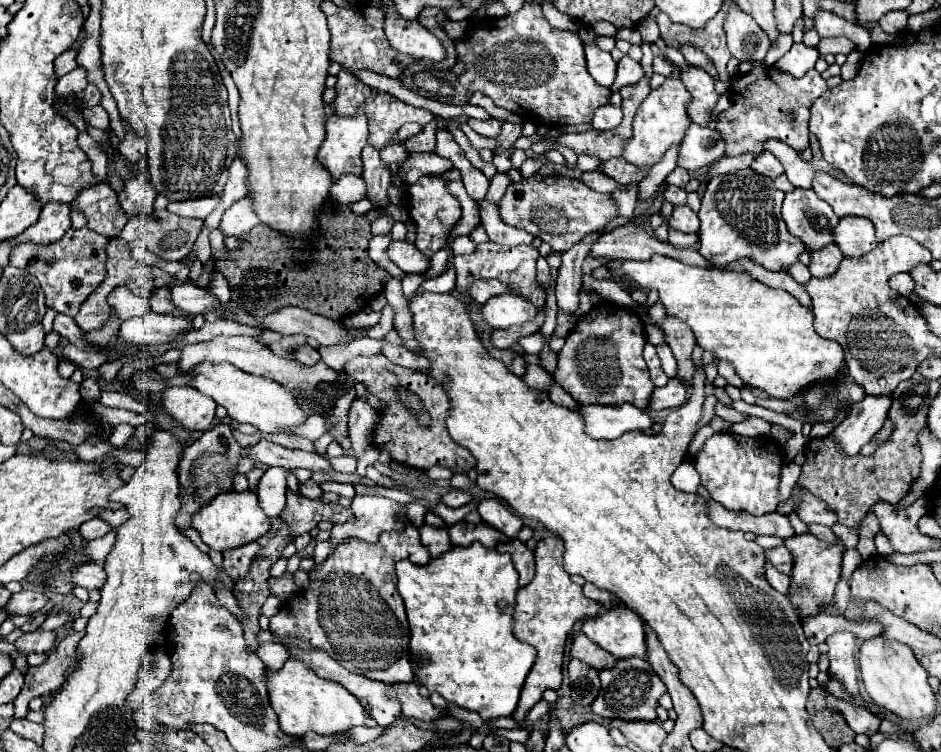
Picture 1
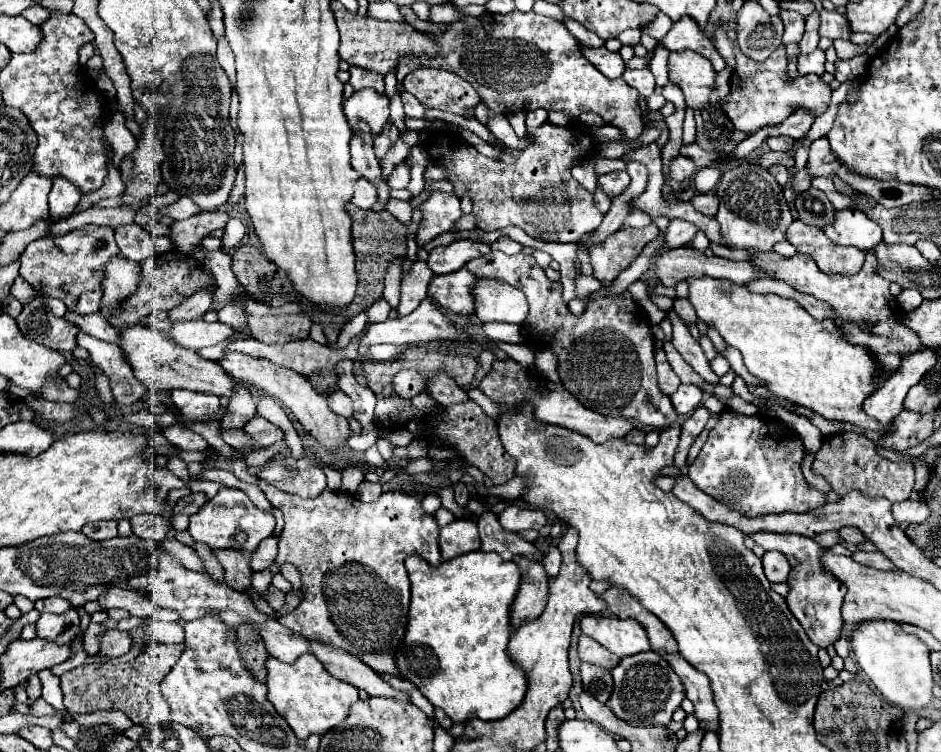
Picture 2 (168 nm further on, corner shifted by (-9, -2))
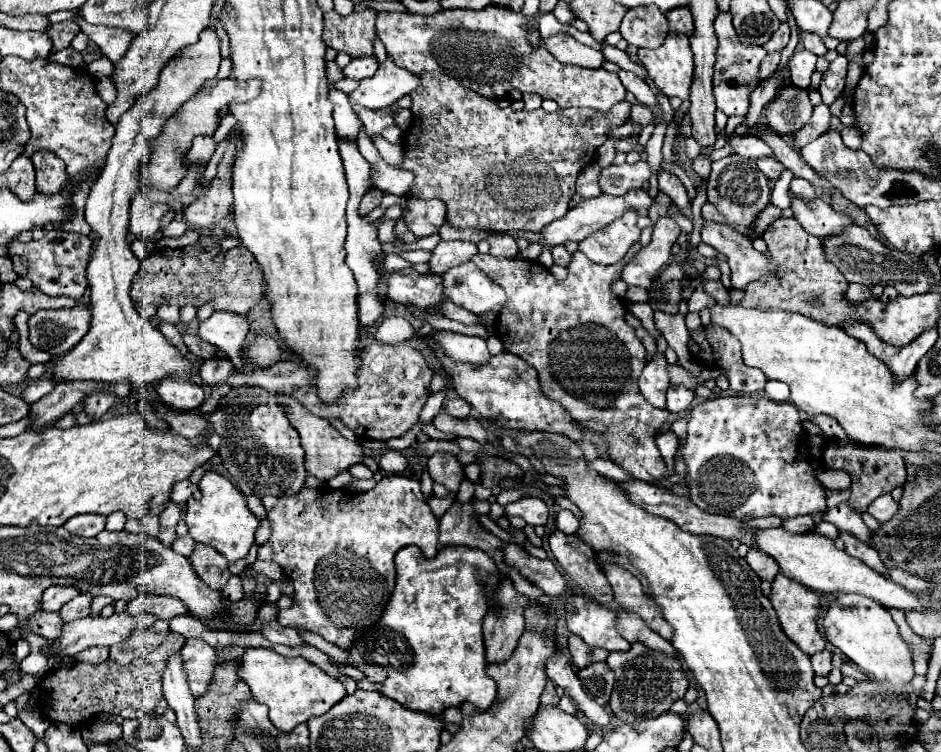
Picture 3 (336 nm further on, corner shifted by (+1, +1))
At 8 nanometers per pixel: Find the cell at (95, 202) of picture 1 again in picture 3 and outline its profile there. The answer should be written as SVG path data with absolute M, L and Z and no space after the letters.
M133 240L131 242L131 250L133 250L135 258L139 258L139 262L149 256L151 248L153 248L153 242L145 242L145 240Z

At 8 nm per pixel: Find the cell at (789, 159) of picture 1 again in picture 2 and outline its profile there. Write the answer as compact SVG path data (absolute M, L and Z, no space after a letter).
M779 135L779 137L769 137L767 139L767 145L771 151L791 151L793 149L793 139L791 137L785 137L785 135Z

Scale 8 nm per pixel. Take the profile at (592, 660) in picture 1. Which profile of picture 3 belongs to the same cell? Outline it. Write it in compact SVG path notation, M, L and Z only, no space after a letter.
M569 636L569 642L567 642L567 648L569 648L569 652L571 652L571 660L573 660L573 664L581 670L581 668L587 668L589 664L593 664L593 662L603 662L603 660L607 660L607 656L609 656L609 652L605 652L605 650L601 650L601 648L591 648L591 646L587 646L579 636Z

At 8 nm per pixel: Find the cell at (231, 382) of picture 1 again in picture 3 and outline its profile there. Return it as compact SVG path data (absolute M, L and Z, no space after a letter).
M205 28L199 42L183 48L163 70L159 86L141 96L129 112L117 122L117 134L113 136L113 146L107 154L105 168L97 182L93 184L87 206L85 220L93 232L99 234L99 242L91 254L87 266L87 280L91 284L91 326L83 340L65 356L61 356L49 374L55 380L129 380L133 386L157 384L167 376L191 378L191 362L171 346L165 336L153 328L131 302L131 282L139 272L139 260L133 256L127 244L127 224L129 224L129 200L139 190L141 164L149 152L149 140L161 134L161 126L169 120L177 108L189 100L207 80L213 80L219 72L221 40L213 28Z

